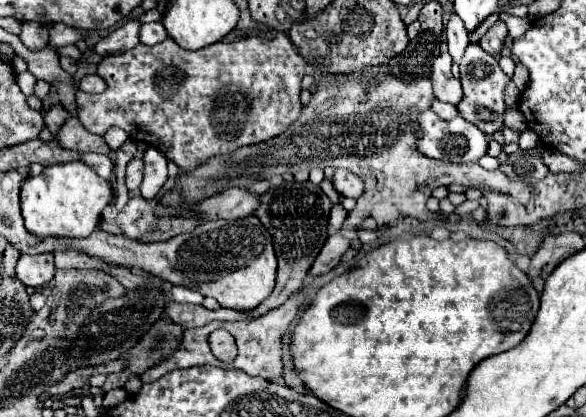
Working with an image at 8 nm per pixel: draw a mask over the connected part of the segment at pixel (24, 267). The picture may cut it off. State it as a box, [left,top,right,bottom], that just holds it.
[17,253,55,287]

